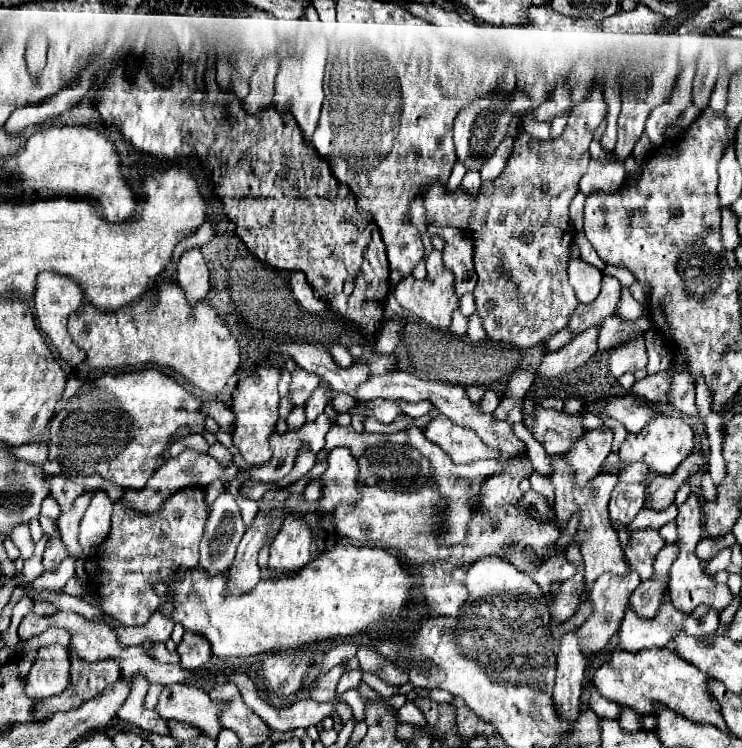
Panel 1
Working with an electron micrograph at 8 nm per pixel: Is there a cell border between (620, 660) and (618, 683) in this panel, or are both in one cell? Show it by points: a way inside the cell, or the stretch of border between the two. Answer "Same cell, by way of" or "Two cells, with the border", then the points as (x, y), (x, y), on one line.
Same cell, by way of (627, 687), (619, 685)

